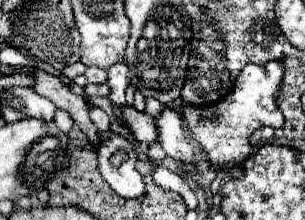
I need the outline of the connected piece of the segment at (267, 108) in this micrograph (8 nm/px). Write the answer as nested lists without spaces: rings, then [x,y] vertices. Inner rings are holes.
[[[272,60],[266,64],[246,64],[236,80],[236,86],[224,98],[224,102],[216,102],[214,106],[184,106],[184,120],[188,122],[192,136],[202,144],[214,168],[224,168],[228,162],[248,156],[248,138],[254,130],[262,126],[284,126],[282,112],[276,106],[276,92],[280,88],[282,76],[284,64],[280,60]]]

